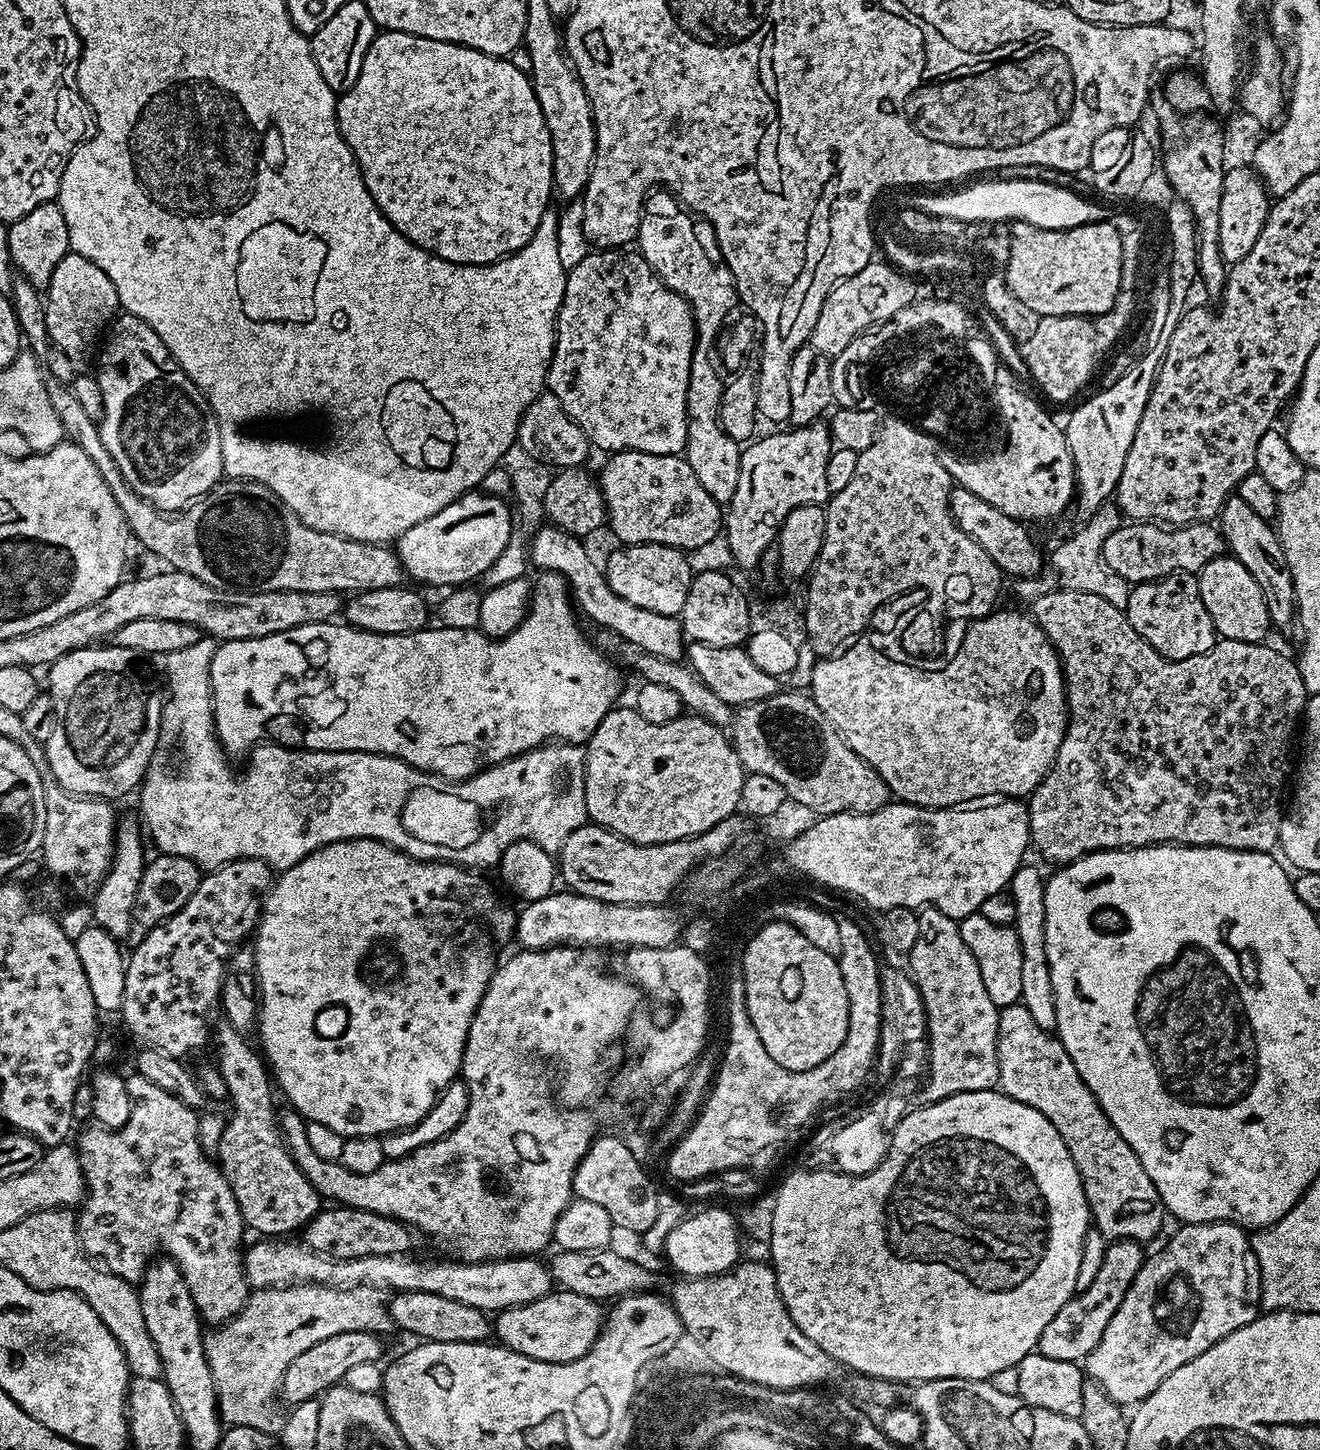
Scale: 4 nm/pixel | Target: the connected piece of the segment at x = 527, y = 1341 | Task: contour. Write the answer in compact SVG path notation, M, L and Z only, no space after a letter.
M556 1290L538 1302L499 1313L494 1320L494 1334L512 1352L550 1364L564 1364L584 1356L600 1336L604 1328L604 1312L600 1308L597 1301L584 1295Z

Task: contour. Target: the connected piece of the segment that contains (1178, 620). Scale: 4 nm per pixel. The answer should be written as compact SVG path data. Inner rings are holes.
M1178 572L1162 580L1135 585L1128 599L1126 615L1140 637L1168 660L1206 654L1218 639L1214 622L1202 602L1200 581L1190 572Z

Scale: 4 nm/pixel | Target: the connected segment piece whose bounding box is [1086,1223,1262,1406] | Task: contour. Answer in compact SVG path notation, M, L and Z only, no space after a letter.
M1184 1224L1161 1252L1147 1257L1134 1278L1118 1314L1086 1361L1086 1372L1121 1406L1139 1405L1178 1366L1186 1366L1198 1354L1210 1350L1226 1334L1254 1322L1261 1315L1260 1267L1249 1233L1239 1224Z

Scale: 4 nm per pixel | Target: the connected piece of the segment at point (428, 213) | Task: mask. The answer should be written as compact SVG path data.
M384 30L374 38L370 50L366 50L358 82L354 82L352 89L343 93L336 101L336 125L340 127L342 138L348 143L348 148L352 151L356 165L366 182L366 190L370 190L370 198L374 198L380 213L410 243L431 252L433 256L455 264L492 264L496 260L511 256L514 252L520 252L522 246L526 246L538 230L544 213L550 208L548 199L554 196L552 139L536 91L532 88L529 73L523 67L520 69L518 65L511 64L512 62L511 59L488 56L484 52L461 44Z

